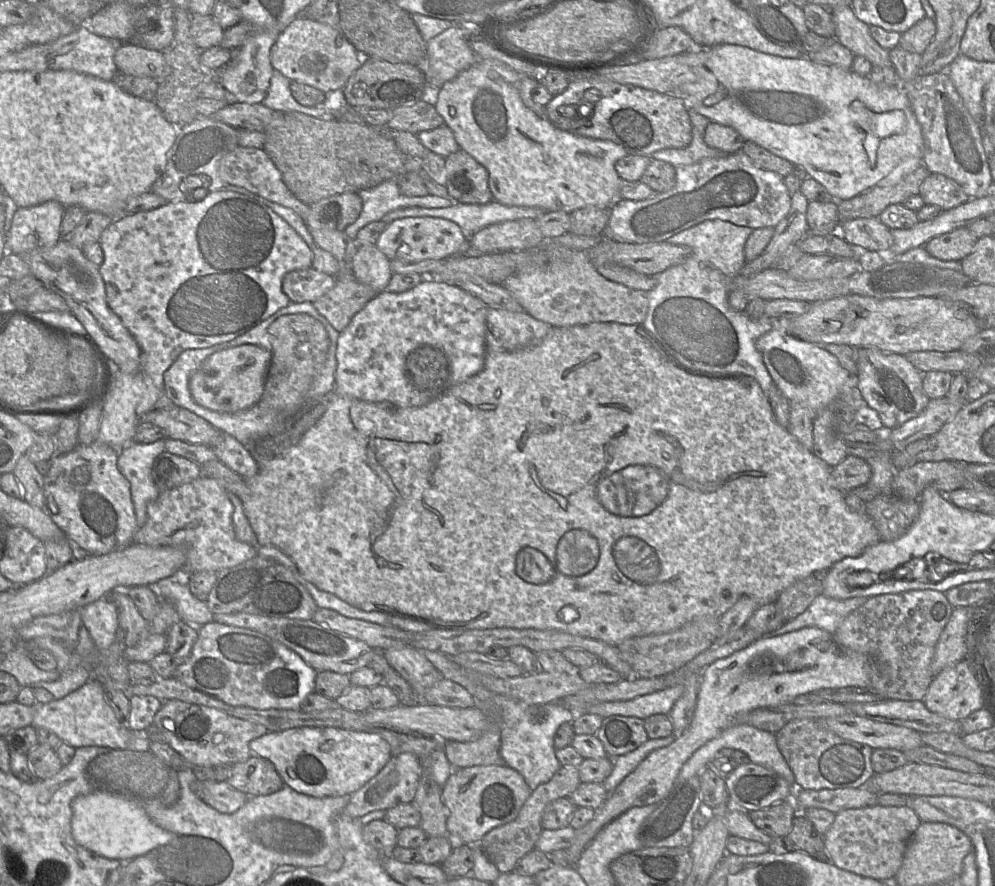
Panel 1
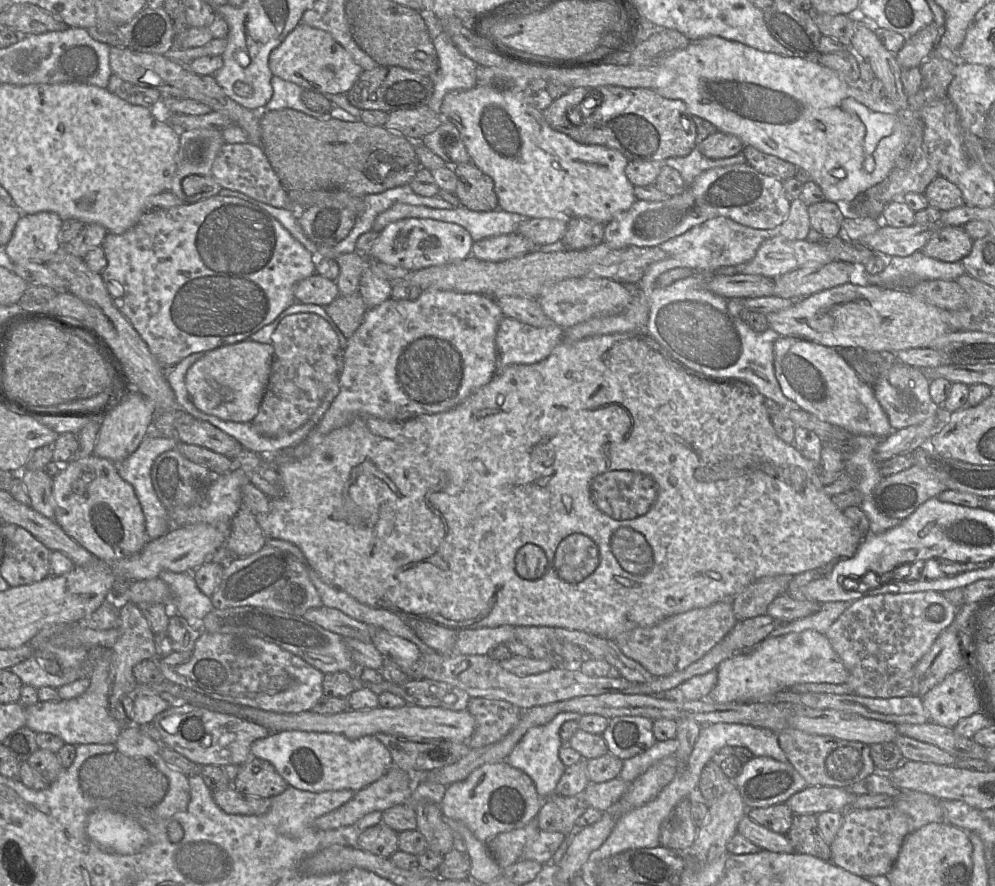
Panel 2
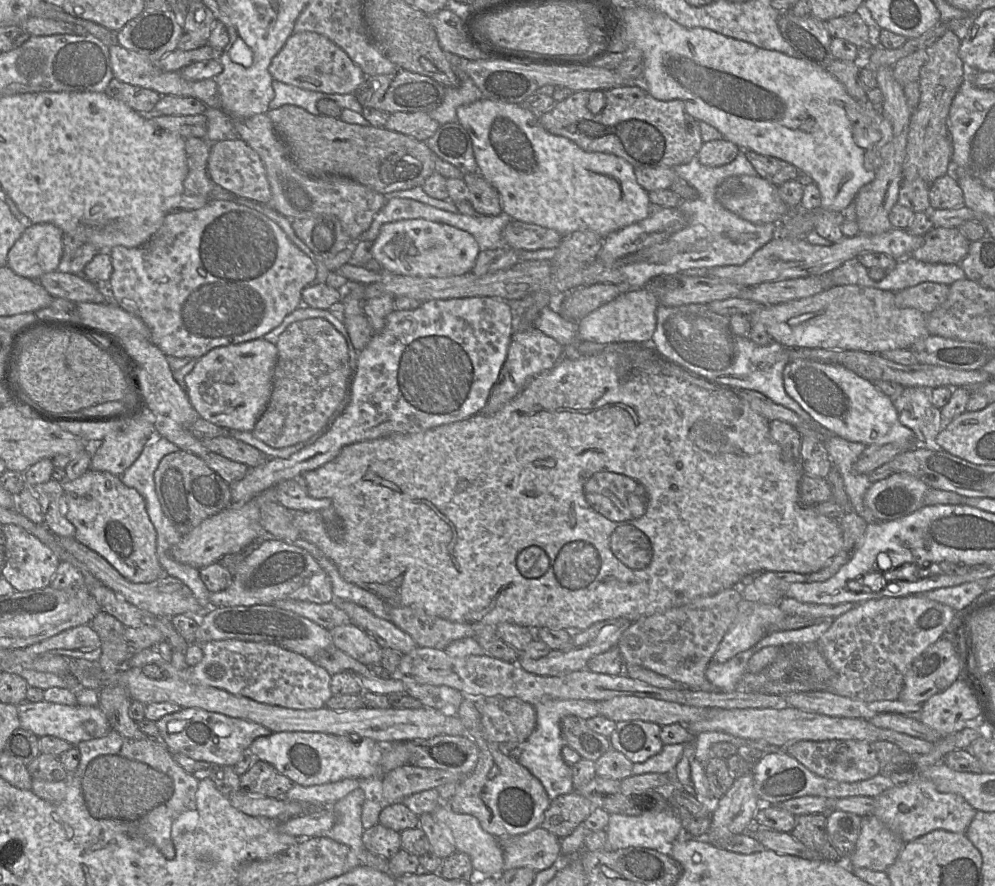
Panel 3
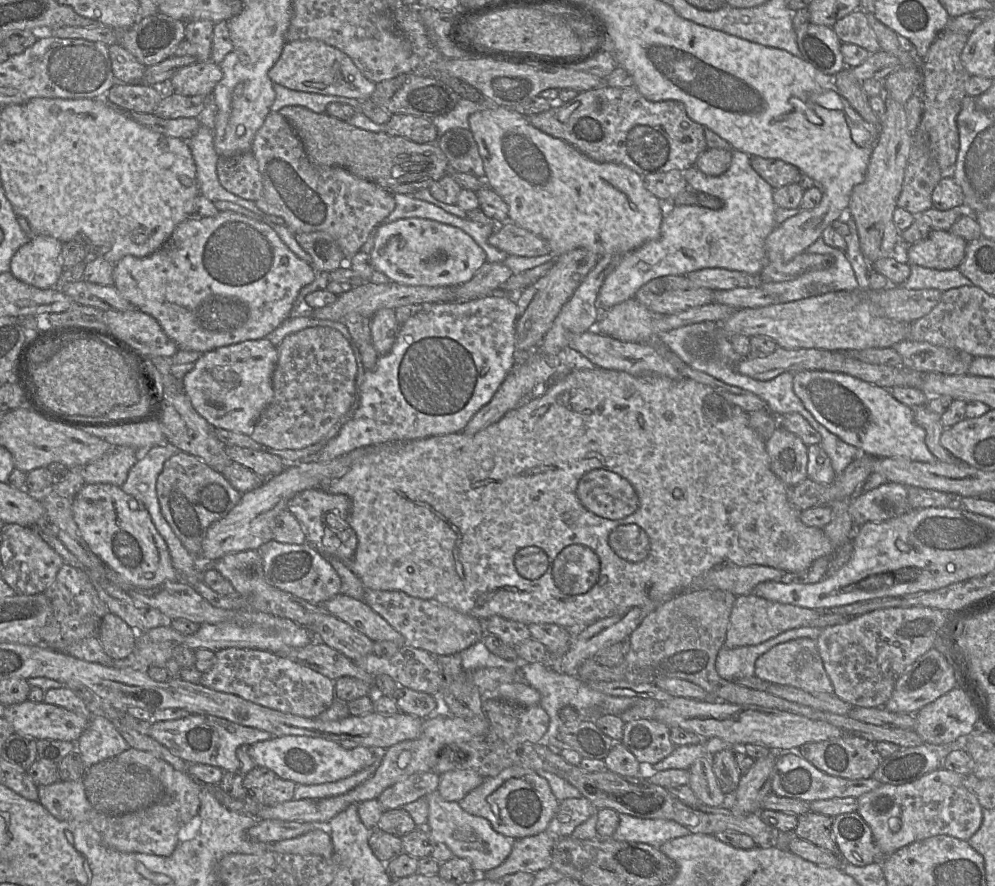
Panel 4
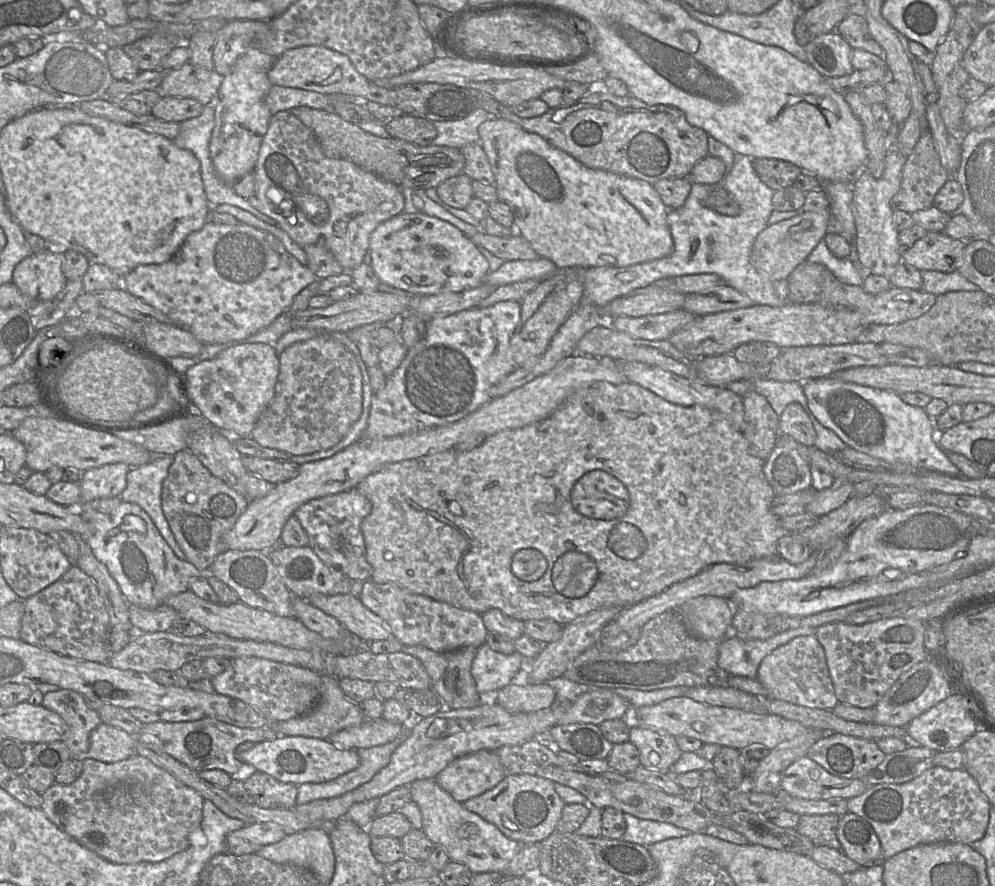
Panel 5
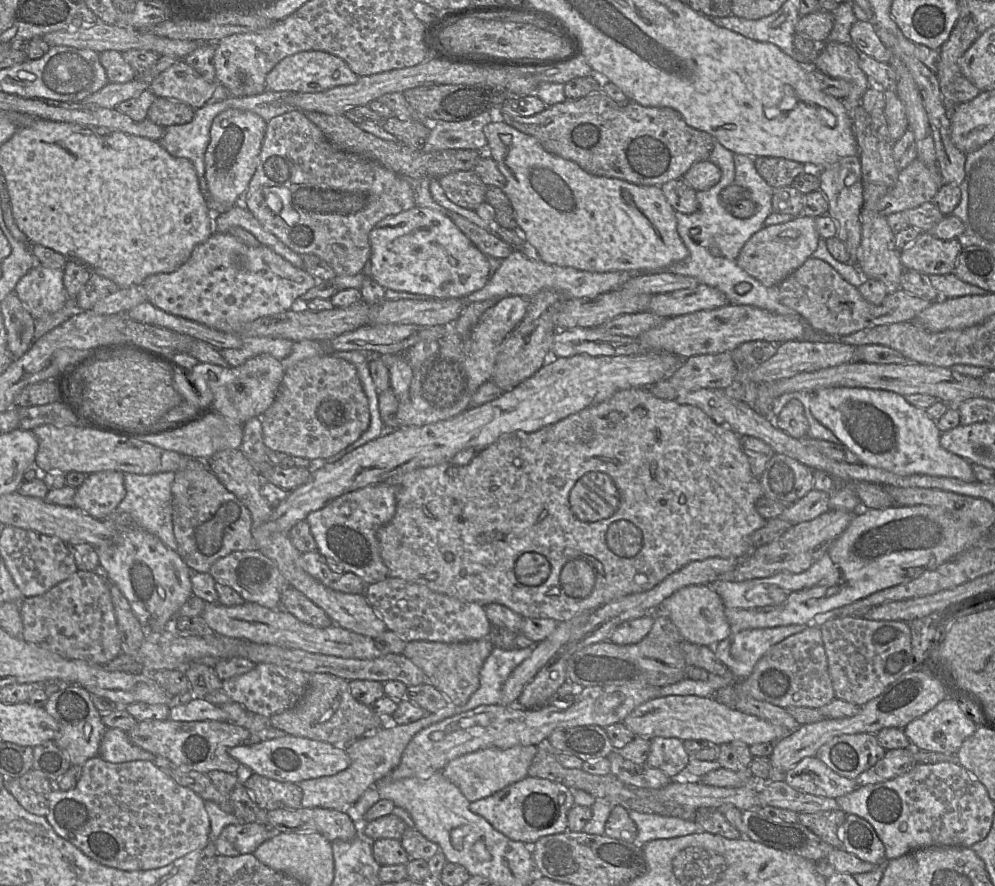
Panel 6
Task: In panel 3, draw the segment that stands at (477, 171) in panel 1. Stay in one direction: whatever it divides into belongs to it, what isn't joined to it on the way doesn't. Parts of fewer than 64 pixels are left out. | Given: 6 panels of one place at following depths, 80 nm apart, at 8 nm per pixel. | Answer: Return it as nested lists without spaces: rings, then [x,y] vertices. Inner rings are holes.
[[[480,173],[464,174],[462,179],[469,190],[467,201],[479,215],[496,216],[502,213],[498,191]]]

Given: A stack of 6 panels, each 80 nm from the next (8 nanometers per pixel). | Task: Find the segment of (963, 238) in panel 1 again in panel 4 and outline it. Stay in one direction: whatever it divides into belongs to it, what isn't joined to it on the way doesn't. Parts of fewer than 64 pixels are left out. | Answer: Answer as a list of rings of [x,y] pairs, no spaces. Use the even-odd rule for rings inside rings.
[[[931,230],[926,238],[908,245],[900,255],[910,265],[937,270],[958,268],[968,242],[950,230]]]

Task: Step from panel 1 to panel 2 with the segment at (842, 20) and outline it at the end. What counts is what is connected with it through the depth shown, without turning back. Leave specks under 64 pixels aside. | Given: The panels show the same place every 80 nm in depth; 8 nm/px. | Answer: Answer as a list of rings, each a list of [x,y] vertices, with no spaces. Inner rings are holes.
[[[854,21],[849,48],[861,60],[869,63],[876,78],[883,83],[886,97],[899,109],[907,109],[908,96],[903,88],[902,68],[897,63],[896,55],[884,47],[874,31],[863,21]]]

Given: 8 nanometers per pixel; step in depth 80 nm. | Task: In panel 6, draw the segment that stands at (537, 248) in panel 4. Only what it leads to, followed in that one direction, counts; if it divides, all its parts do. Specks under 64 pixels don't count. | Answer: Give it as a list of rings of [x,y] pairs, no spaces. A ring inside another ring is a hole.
[[[449,212],[449,217],[484,255],[502,260],[512,253],[512,247],[498,236],[456,213]]]

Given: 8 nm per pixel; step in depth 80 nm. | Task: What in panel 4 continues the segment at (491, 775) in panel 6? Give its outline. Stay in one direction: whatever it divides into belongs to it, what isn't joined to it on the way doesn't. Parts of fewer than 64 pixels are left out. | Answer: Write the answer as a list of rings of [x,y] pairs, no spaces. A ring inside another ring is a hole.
[[[451,770],[440,775],[437,791],[448,802],[459,802],[483,783],[485,777],[473,770]]]

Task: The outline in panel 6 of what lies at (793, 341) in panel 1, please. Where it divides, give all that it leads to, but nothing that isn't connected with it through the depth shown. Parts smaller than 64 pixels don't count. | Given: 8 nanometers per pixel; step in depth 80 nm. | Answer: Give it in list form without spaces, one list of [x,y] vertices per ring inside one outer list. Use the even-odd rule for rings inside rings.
[[[831,387],[811,393],[813,417],[853,452],[861,464],[894,474],[914,474],[976,481],[971,463],[941,446],[937,423],[926,410],[910,404],[906,397],[887,390]]]

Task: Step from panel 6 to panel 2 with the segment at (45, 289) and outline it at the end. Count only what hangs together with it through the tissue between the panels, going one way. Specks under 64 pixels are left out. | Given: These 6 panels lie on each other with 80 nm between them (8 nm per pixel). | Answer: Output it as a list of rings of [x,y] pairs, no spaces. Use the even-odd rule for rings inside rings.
[[[38,212],[22,215],[13,232],[12,238],[5,248],[6,255],[13,264],[46,264],[62,248],[59,233],[62,218],[55,212]]]

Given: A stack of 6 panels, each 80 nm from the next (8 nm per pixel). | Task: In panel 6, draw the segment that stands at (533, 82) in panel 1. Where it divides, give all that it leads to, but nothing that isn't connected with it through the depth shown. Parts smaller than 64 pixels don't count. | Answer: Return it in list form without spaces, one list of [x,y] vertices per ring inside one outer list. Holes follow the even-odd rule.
[[[498,118],[487,124],[483,131],[487,139],[487,148],[484,153],[487,153],[496,162],[498,169],[506,179],[502,191],[509,198],[511,207],[514,210],[518,225],[517,230],[525,239],[529,246],[529,251],[544,263],[599,273],[614,271],[658,273],[672,264],[684,260],[689,255],[689,251],[677,230],[676,211],[668,203],[660,187],[641,186],[617,178],[600,177],[589,174],[576,163],[547,152],[535,137],[520,132]]]

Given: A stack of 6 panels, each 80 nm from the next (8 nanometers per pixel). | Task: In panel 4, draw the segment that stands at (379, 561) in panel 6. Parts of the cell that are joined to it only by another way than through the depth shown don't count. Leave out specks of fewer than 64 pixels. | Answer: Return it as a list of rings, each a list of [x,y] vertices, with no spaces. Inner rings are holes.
[[[307,489],[295,495],[288,502],[287,509],[300,522],[306,534],[307,543],[312,545],[323,557],[336,557],[347,566],[347,563],[353,558],[358,544],[357,535],[348,521],[351,504],[347,495],[331,494],[323,489]],[[328,513],[339,517],[339,528],[327,524],[326,515]]]

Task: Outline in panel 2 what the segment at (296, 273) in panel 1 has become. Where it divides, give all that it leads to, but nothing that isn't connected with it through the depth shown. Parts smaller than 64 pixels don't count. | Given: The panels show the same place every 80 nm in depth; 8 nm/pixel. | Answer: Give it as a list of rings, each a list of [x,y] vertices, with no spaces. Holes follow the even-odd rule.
[[[317,273],[298,282],[294,289],[296,302],[322,307],[329,305],[339,295],[339,289],[335,281]]]

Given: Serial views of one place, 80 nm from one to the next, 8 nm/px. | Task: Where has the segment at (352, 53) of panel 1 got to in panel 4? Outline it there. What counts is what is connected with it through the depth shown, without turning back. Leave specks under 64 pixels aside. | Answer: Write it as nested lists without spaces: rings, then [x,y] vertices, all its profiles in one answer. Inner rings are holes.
[[[316,39],[286,42],[268,75],[273,83],[290,89],[360,101],[370,99],[376,87],[376,83],[369,80],[346,53]]]

